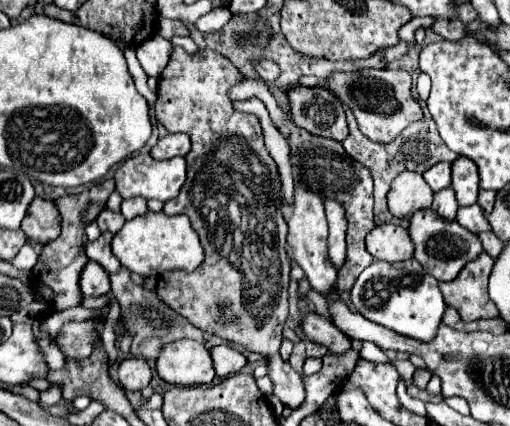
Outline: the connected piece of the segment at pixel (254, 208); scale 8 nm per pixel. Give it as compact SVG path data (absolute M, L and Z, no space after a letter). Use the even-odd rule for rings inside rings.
M176 46L168 66L164 68L158 80L158 100L154 106L158 122L164 124L169 133L181 132L190 134L192 138L192 150L186 156L188 178L180 194L164 204L164 214L186 214L190 218L192 228L198 232L200 242L206 250L206 260L196 272L190 274L164 272L164 276L158 276L156 290L158 298L162 298L164 304L168 304L196 328L218 338L224 338L228 342L236 342L246 350L262 354L268 360L268 376L272 378L274 384L274 396L278 396L282 404L298 408L306 398L302 376L296 370L292 370L292 366L284 362L278 354L282 326L288 316L288 280L290 280L290 260L286 251L288 225L280 212L282 196L278 184L278 168L264 148L260 122L254 114L236 112L228 98L232 86L236 86L242 78L244 78L242 72L226 56L214 50L200 50L198 54L188 54L184 52L184 48ZM220 306L228 306L228 310L234 314L232 322L220 316Z

